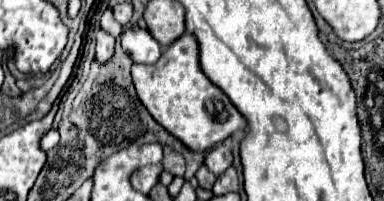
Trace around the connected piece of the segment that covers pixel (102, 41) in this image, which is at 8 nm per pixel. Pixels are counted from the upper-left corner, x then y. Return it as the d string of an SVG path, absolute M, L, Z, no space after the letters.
M99 30L97 32L97 60L101 64L113 56L113 46L115 46L115 38L109 32Z

